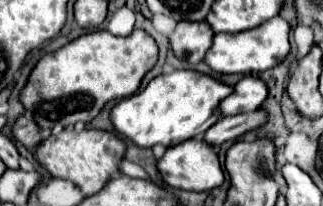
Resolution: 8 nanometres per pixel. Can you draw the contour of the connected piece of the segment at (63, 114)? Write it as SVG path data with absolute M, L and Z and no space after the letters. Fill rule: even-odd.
M107 30L83 34L37 62L21 92L21 104L33 114L33 120L41 128L53 128L55 124L69 126L77 122L87 124L107 102L135 94L143 76L155 66L157 54L159 48L145 30L135 30L127 38L113 36Z

